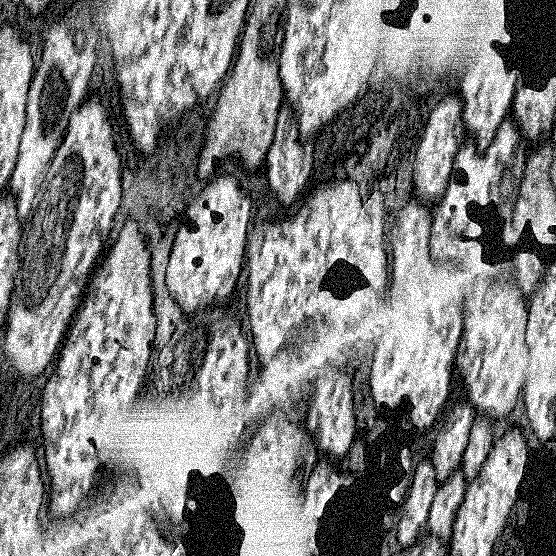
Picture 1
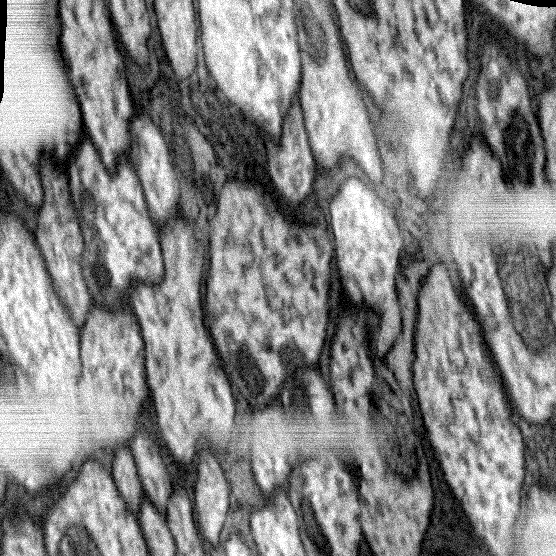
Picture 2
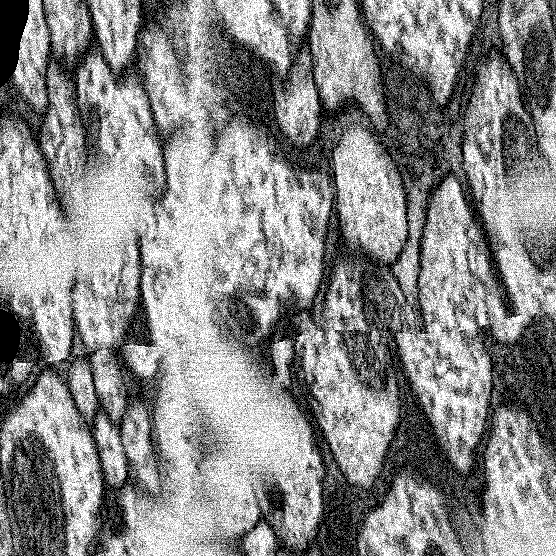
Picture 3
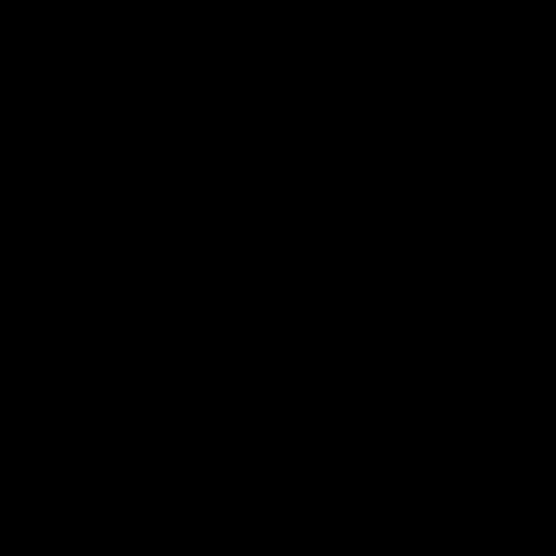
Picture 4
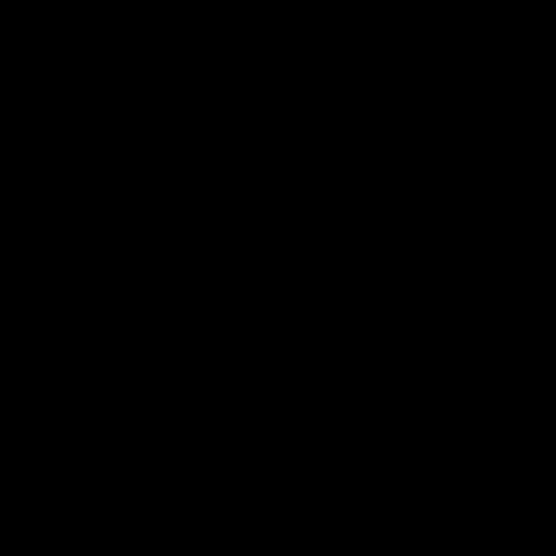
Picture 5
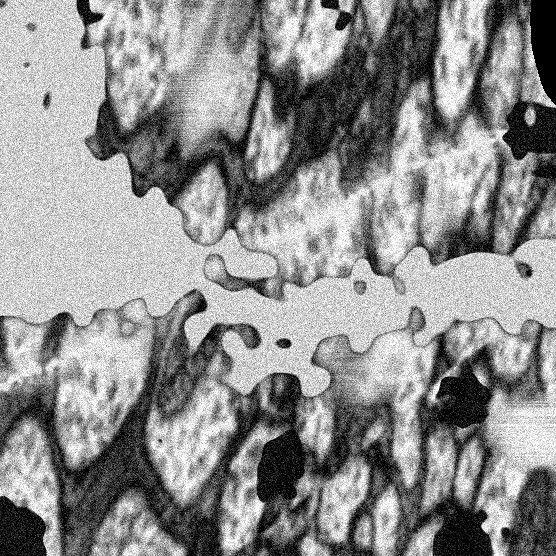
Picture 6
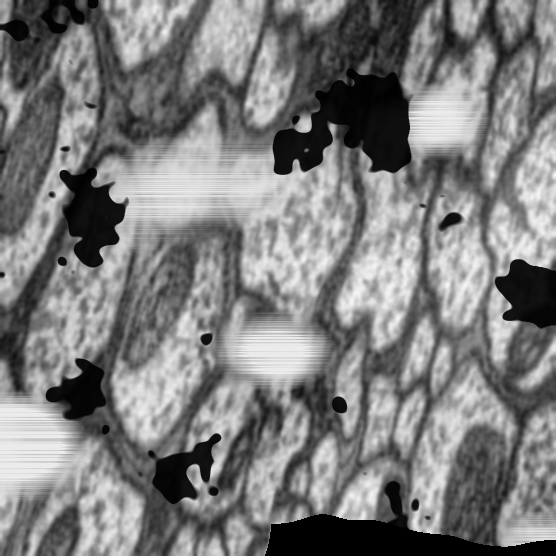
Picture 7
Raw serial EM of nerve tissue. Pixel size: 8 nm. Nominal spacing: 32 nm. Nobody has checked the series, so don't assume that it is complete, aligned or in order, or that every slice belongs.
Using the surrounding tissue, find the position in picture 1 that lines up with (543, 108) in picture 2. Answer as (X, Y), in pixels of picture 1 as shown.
(27, 59)

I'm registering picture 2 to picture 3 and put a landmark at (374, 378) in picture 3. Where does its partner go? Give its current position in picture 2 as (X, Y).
(407, 464)

